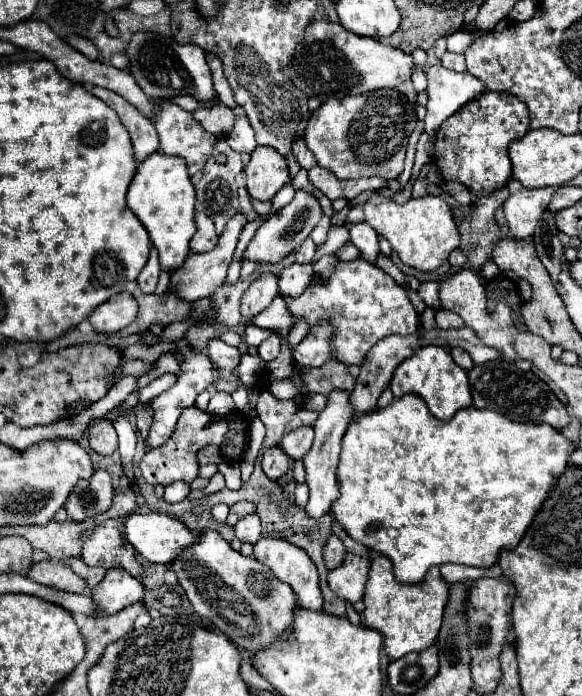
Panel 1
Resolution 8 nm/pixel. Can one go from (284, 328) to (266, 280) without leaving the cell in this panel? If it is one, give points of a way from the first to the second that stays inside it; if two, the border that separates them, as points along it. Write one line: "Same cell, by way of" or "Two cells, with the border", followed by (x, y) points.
Two cells, with the border (249, 324), (258, 314), (266, 311), (266, 308), (270, 307), (274, 298), (279, 295)

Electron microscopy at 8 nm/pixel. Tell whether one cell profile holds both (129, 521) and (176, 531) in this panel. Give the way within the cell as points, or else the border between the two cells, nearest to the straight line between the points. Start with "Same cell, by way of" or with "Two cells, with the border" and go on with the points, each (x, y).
Same cell, by way of (153, 530)

